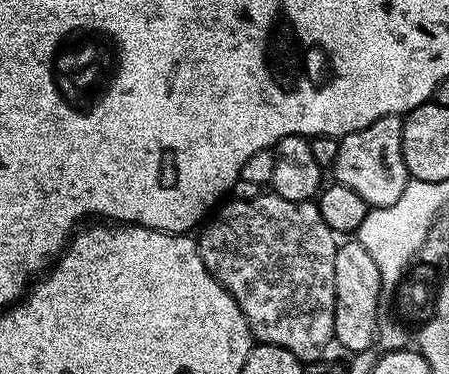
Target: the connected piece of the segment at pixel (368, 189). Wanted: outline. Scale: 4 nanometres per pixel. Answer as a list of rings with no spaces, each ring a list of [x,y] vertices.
[[[397,115],[380,117],[375,123],[340,138],[341,146],[331,170],[332,176],[337,176],[334,177],[336,184],[351,187],[351,191],[363,195],[370,207],[395,203],[411,179],[401,150],[401,122],[402,118]]]

